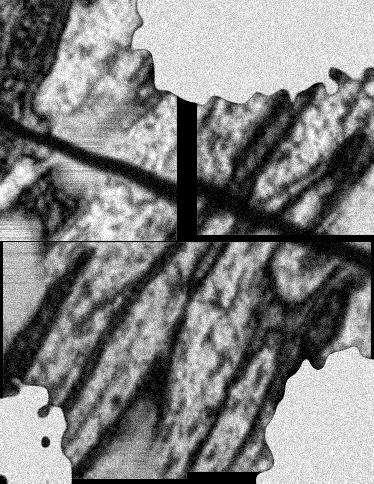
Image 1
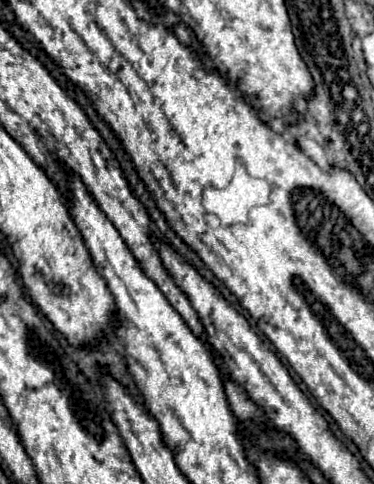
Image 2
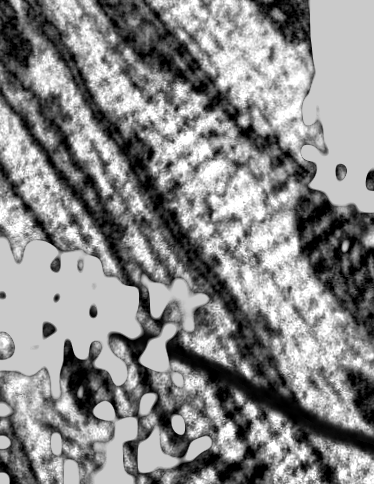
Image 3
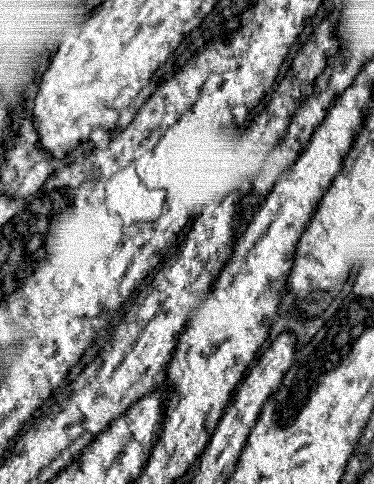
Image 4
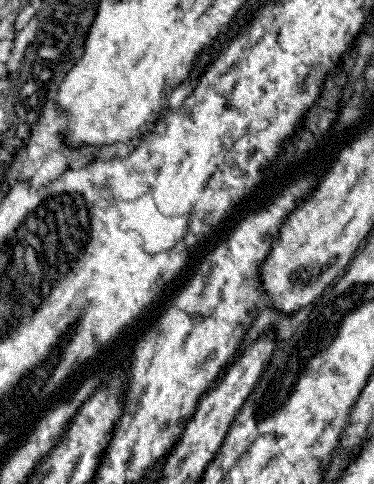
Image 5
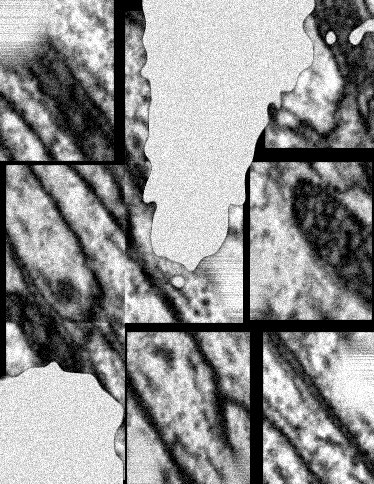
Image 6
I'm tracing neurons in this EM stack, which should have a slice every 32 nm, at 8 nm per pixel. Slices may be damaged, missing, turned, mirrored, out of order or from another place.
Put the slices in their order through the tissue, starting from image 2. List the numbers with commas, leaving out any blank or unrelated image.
2, 1, 5, 6, 4, 3

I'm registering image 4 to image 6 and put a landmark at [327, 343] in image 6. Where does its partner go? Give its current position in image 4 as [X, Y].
[57, 331]

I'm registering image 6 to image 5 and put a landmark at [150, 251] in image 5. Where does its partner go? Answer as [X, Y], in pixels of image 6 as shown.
[236, 229]

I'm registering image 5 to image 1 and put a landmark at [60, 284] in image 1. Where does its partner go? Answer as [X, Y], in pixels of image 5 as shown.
[67, 328]

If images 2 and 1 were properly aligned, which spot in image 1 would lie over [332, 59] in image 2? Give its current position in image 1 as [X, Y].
[19, 69]

